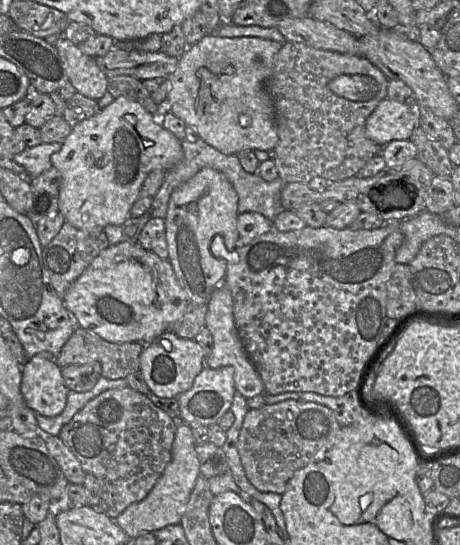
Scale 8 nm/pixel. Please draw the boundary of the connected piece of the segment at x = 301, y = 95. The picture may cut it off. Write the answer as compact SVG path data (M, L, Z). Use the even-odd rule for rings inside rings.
M286 40L275 56L274 71L268 81L268 91L274 104L278 135L278 143L271 152L271 158L274 160L278 171L277 178L280 178L286 184L293 182L307 184L314 177L321 177L330 182L335 182L357 176L366 162L380 152L380 147L366 135L365 123L367 117L374 111L377 105L387 98L388 80L380 69L362 56L315 49L302 43Z

